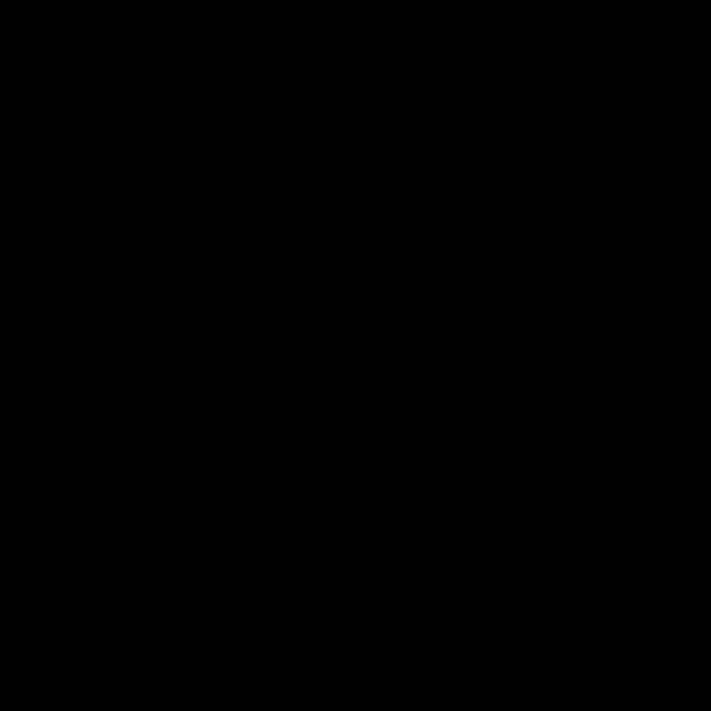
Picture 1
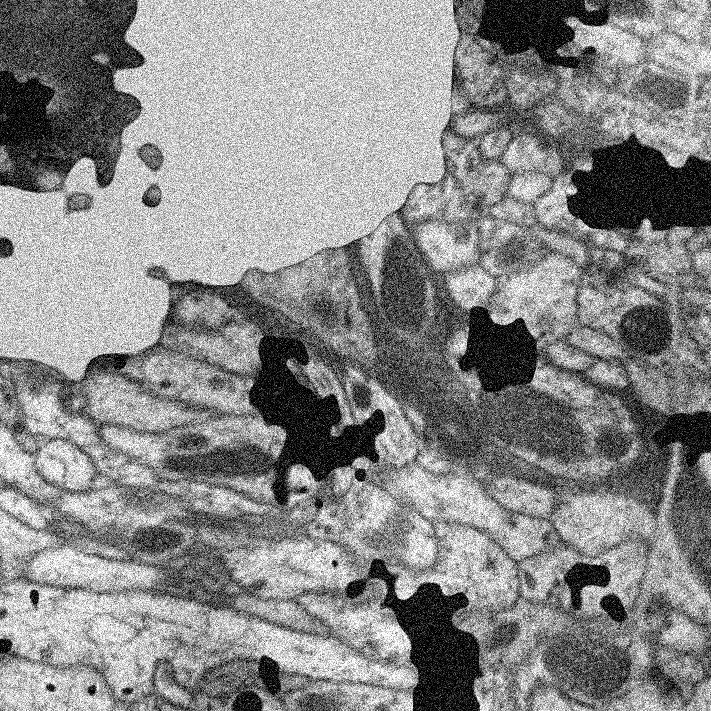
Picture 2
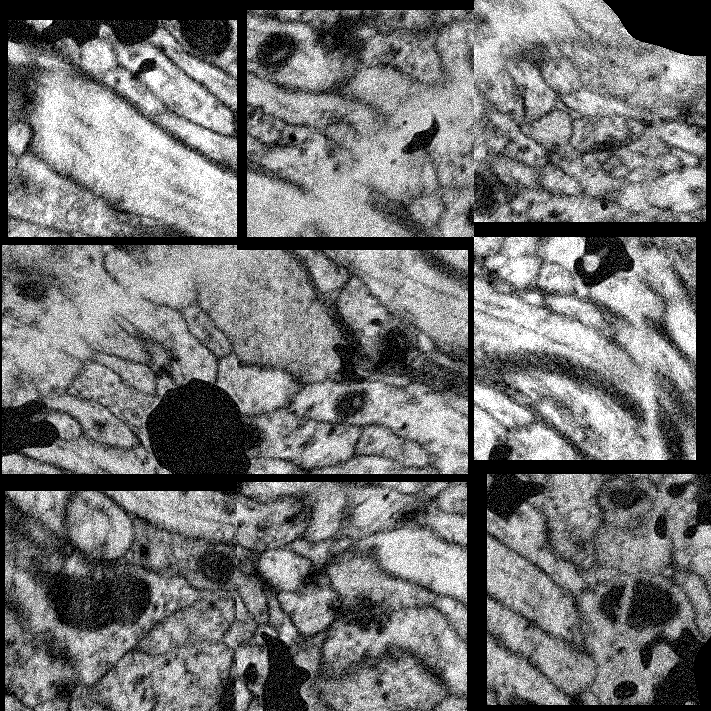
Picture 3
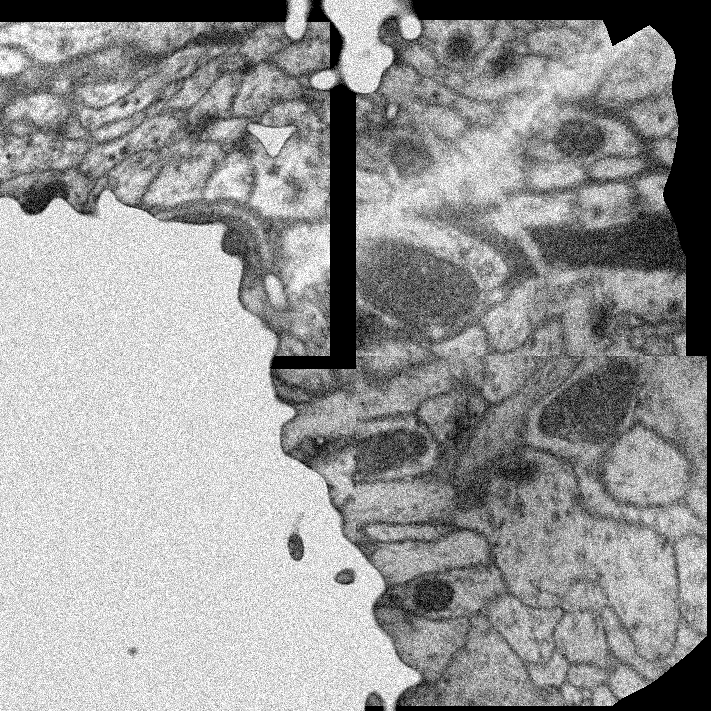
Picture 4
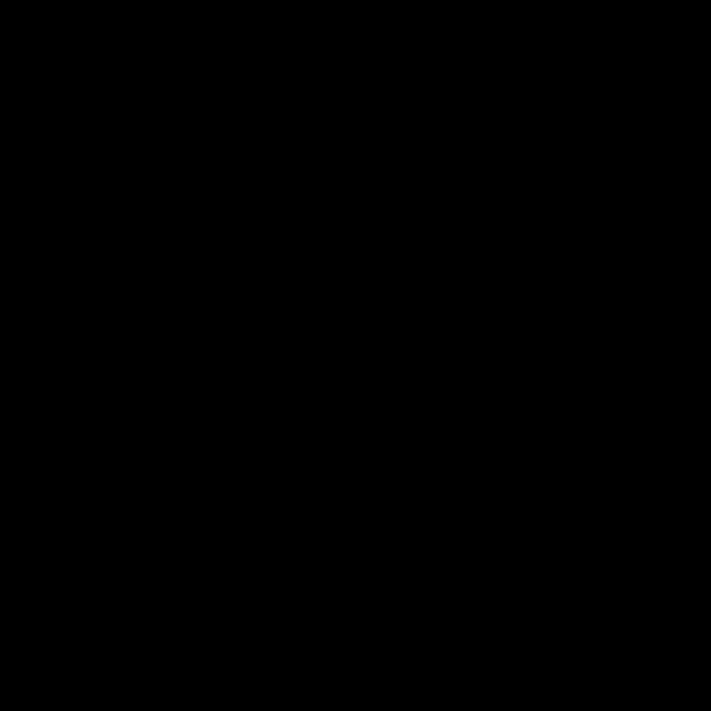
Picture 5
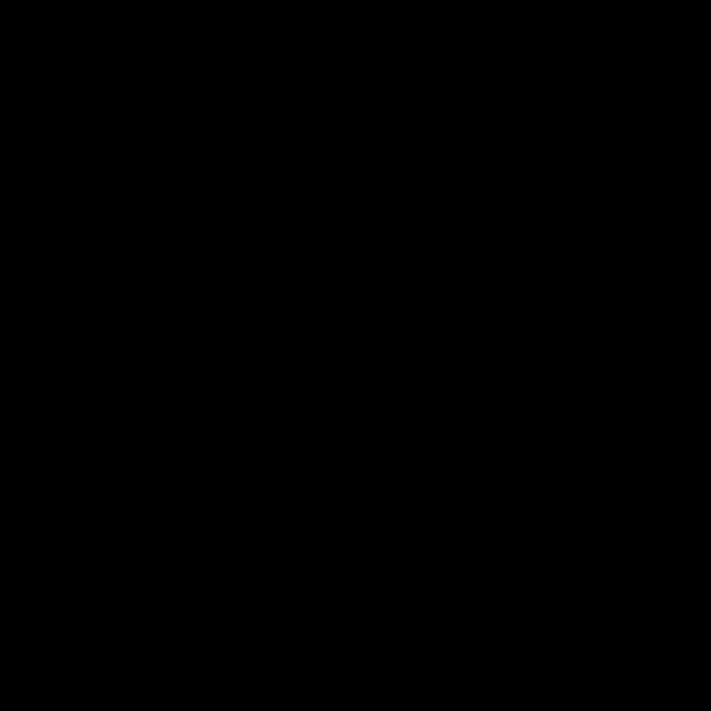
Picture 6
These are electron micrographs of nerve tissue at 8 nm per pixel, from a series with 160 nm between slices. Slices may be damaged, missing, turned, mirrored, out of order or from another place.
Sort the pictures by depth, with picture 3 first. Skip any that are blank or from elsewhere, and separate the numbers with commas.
3, 4, 2

